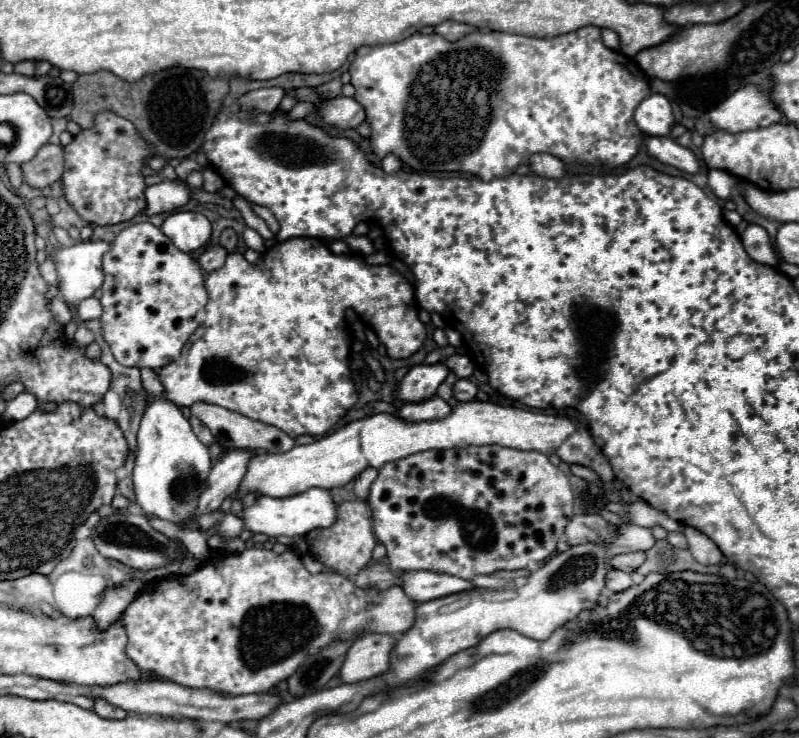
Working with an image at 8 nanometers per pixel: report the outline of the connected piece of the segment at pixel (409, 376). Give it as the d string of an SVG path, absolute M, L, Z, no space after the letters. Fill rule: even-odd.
M443 362L431 366L415 366L405 374L399 384L397 398L411 402L411 400L427 400L437 392L437 386L447 378L449 368Z

